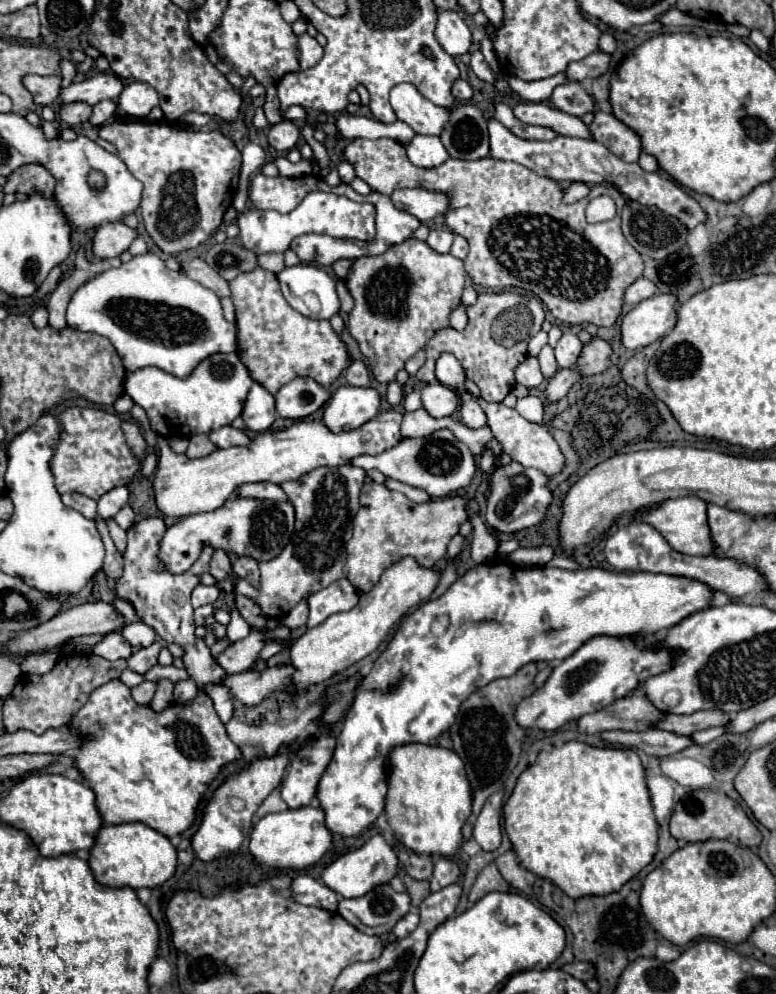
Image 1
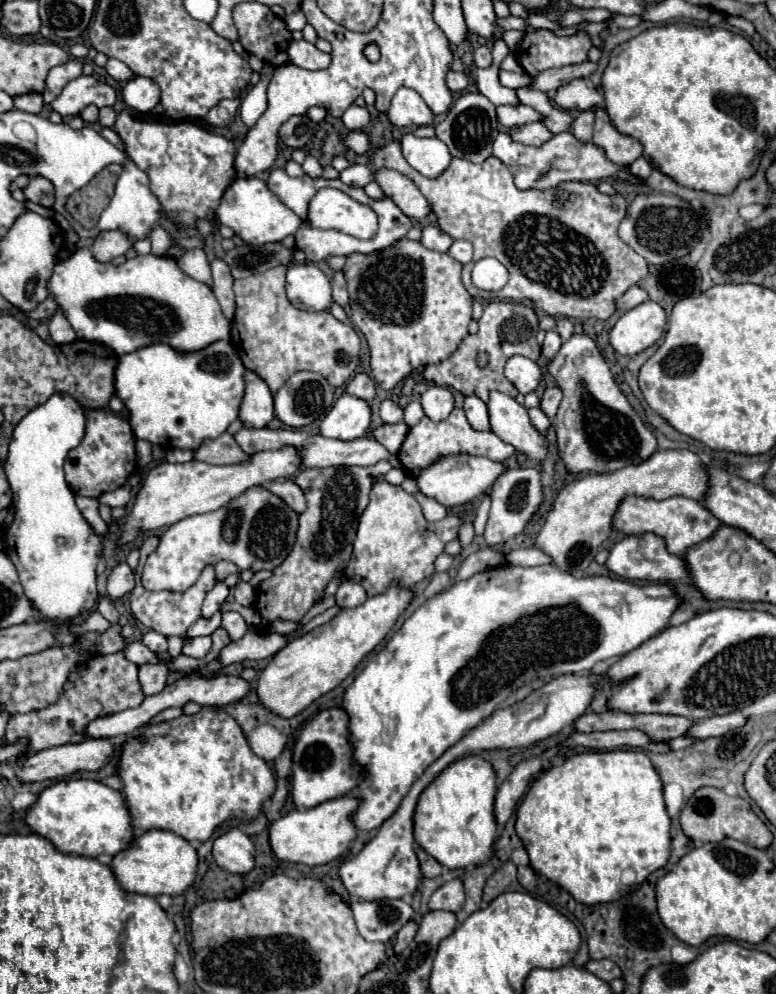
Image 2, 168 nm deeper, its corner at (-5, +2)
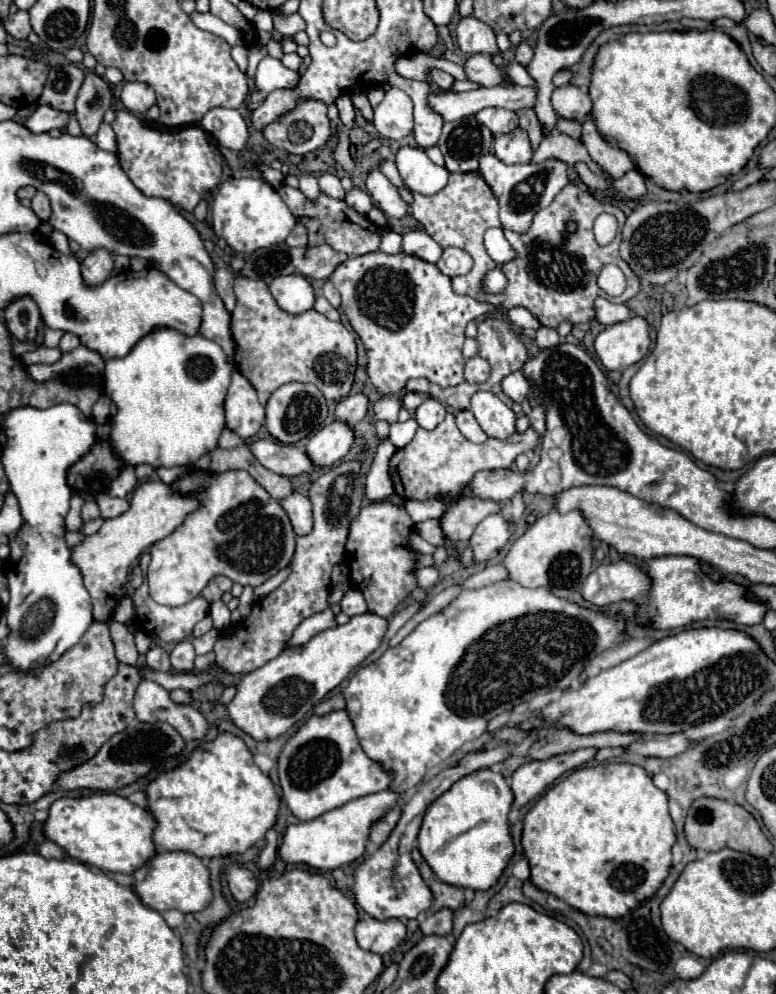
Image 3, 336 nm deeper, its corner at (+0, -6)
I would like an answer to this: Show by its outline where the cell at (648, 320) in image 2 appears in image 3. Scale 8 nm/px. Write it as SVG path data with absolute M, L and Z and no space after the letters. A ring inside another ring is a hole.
M641 316L607 326L595 338L595 352L601 364L611 370L625 370L639 362L649 350L649 324Z

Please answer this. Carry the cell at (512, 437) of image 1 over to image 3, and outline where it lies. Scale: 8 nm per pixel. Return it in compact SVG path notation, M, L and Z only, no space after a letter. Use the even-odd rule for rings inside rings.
M475 392L469 410L487 436L505 440L515 434L515 414L493 392Z

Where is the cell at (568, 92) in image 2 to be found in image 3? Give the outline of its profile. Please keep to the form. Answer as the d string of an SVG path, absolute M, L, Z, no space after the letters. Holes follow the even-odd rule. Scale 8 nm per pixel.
M573 84L555 88L551 96L551 104L561 118L569 118L577 122L581 122L591 112L591 98Z

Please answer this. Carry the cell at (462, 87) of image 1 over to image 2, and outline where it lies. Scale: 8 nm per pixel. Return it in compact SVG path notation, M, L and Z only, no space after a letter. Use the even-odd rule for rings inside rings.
M450 70L448 76L446 76L446 84L448 84L448 88L450 88L452 92L462 92L462 90L466 90L466 86L468 86L468 76L466 76L464 72L454 72L454 70Z

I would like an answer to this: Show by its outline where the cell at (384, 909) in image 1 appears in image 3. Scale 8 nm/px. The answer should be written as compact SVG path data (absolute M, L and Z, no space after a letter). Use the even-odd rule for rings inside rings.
M361 918L355 926L357 944L373 954L389 954L397 948L399 942L405 940L405 926L399 920L375 920Z

